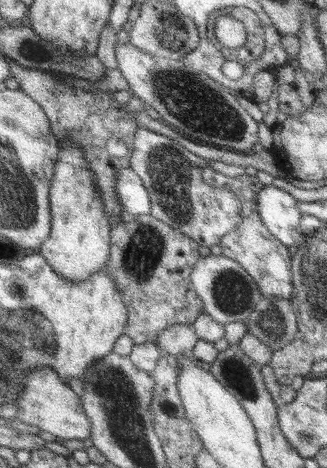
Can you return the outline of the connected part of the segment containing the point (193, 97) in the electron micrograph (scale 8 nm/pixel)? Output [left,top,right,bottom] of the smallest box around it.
[116,42,258,153]

